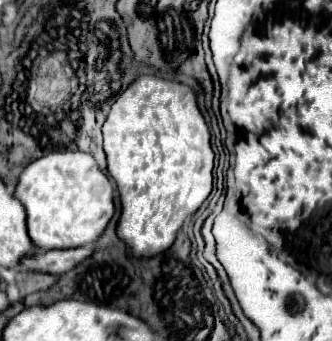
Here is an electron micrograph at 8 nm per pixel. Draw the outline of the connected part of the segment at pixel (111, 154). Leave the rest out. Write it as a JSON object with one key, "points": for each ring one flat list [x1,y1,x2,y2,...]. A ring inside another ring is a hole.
{"points":[[138,76,128,90,114,100,114,106,102,126,102,134,108,170,118,184,122,200,118,236,130,246,134,256,154,256,168,250,172,240,176,240,176,232,182,228,186,216,194,214,212,190,214,152,210,148,210,132,198,108,194,90,186,84,164,80,160,76]]}

